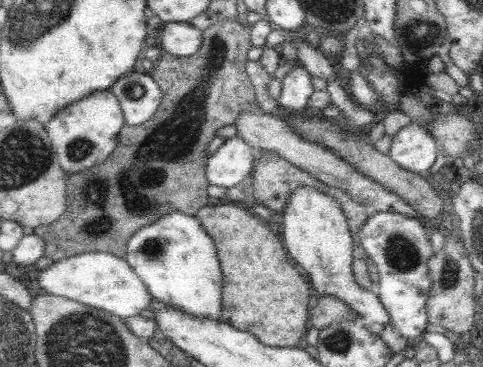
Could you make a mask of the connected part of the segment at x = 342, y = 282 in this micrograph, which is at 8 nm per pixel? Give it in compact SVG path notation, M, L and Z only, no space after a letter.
M302 186L290 196L288 208L283 212L284 240L288 252L294 256L298 265L310 275L310 282L321 295L334 295L350 305L368 324L376 323L383 327L390 324L385 307L368 289L352 282L350 260L352 260L352 238L350 226L342 204L327 192Z

